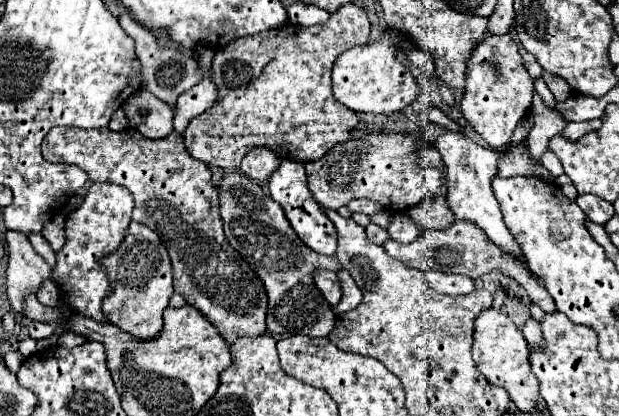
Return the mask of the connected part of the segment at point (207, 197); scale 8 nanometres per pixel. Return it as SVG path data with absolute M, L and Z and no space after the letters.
M53 128L43 138L41 150L47 162L75 164L87 172L91 182L121 184L133 194L133 220L157 232L169 252L175 292L201 310L227 344L243 336L257 338L267 334L265 286L227 242L211 172L205 162L195 160L185 150L181 136L171 134L163 140L151 140L133 128L123 132L109 128Z

